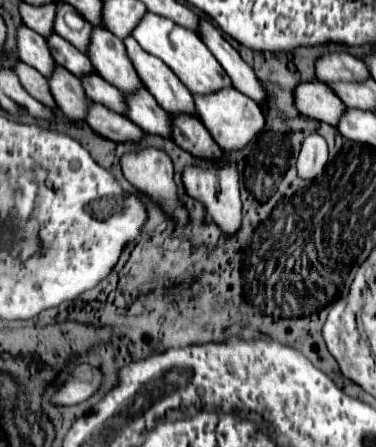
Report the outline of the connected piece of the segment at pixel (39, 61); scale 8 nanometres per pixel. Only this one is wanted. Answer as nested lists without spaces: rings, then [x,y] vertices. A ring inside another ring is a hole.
[[[25,25],[17,27],[17,53],[23,63],[35,67],[45,77],[55,67],[55,61],[47,49],[47,43],[43,43],[43,37]]]

